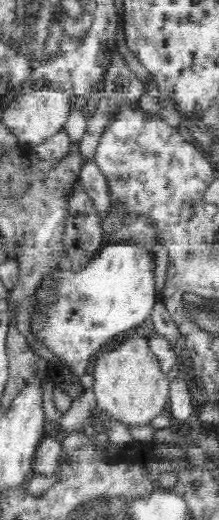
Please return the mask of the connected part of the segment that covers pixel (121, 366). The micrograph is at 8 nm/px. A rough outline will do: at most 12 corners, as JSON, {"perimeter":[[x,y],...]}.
{"perimeter":[[141,332],[102,353],[99,418],[148,425],[170,381]]}

